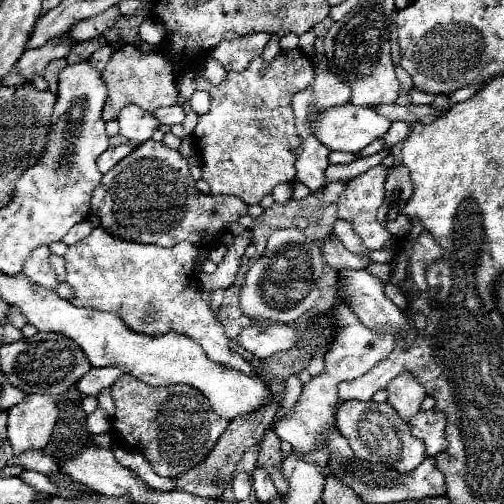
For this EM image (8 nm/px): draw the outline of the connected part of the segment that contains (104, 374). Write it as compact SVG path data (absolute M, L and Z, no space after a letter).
M92 367L80 381L78 381L78 389L84 395L98 395L100 389L104 387L112 387L112 383L120 377L120 369L118 367Z

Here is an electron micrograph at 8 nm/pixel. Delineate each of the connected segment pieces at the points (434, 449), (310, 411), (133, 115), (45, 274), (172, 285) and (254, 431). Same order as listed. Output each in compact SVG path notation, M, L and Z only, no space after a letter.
M436 409L418 411L412 417L410 425L412 425L412 435L426 445L426 455L436 455L448 449L448 441L444 435L446 429L444 413L438 413Z
M336 297L332 307L336 311L334 325L338 325L338 333L334 333L334 341L330 343L330 349L324 355L326 367L320 375L312 377L310 383L302 385L302 393L300 393L296 405L292 407L292 411L288 415L284 415L272 427L274 433L282 441L290 443L290 453L286 455L286 459L282 463L282 469L286 469L286 479L290 479L290 481L298 481L298 477L326 477L324 469L320 465L304 461L304 455L326 447L324 437L328 435L330 427L336 425L336 411L340 407L338 383L352 381L352 379L368 373L378 361L386 359L396 345L390 335L376 335L374 331L364 327L362 322L358 321L356 313L350 309L350 305L342 297Z
M126 105L118 115L118 123L120 123L120 135L134 143L144 143L146 139L150 139L152 131L158 127L154 115L136 105Z
M38 247L30 257L28 261L24 263L24 273L36 281L38 285L50 289L50 291L56 291L60 281L56 279L56 273L52 271L52 267L48 265L48 255L50 255L50 249L48 247Z
M96 227L84 241L68 247L64 255L66 283L74 289L72 303L76 307L116 313L136 333L182 333L194 339L212 361L252 373L250 363L230 349L224 327L212 317L210 307L200 297L198 279L194 279L198 251L198 245L188 241L174 247L126 243Z
M272 399L272 401L270 401L266 407L262 407L260 411L256 411L256 413L252 413L252 415L246 415L246 417L240 417L240 419L234 419L234 421L230 423L230 427L220 435L220 439L216 441L214 449L204 457L202 463L198 463L194 469L188 469L188 471L182 473L182 475L172 477L172 479L174 479L174 491L186 491L186 493L194 493L194 495L198 495L198 497L214 497L214 499L222 497L222 493L226 491L226 487L228 487L230 481L232 481L232 475L234 475L234 469L236 469L238 461L242 459L242 455L244 455L250 447L254 447L254 445L262 439L264 431L266 431L266 429L272 425L272 421L274 421L274 415L276 415L276 403L274 403L274 399Z

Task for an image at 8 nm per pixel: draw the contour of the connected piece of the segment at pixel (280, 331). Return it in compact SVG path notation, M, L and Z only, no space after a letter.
M270 325L270 327L248 327L238 335L238 345L250 351L256 359L266 359L274 351L292 349L298 345L298 335L288 325Z

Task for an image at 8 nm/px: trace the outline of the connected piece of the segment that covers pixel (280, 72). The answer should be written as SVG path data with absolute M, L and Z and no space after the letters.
M300 49L280 51L278 57L268 63L262 55L254 57L244 71L228 71L224 83L212 85L202 73L194 77L196 89L206 89L212 97L212 107L206 115L200 115L198 125L194 129L194 141L202 159L202 179L210 185L212 193L236 195L246 205L258 205L260 199L280 183L288 183L294 179L296 169L294 163L302 149L300 137L294 127L294 113L290 109L292 95L306 89L314 77L314 67L310 59Z

